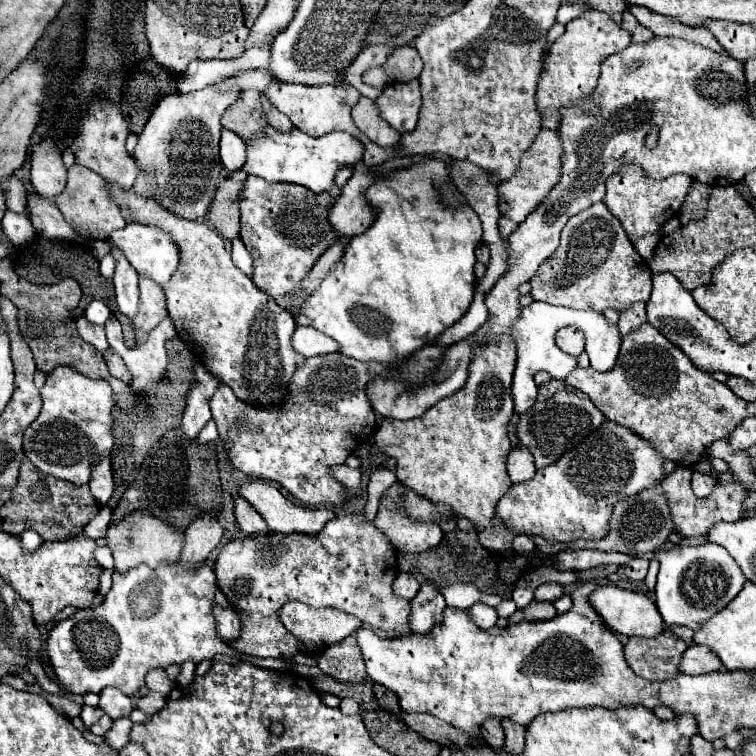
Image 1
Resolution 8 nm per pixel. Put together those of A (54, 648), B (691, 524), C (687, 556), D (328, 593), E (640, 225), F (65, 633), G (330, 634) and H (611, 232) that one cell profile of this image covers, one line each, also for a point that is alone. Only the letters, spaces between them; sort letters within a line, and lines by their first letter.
A F
B
C
D
E
G
H

